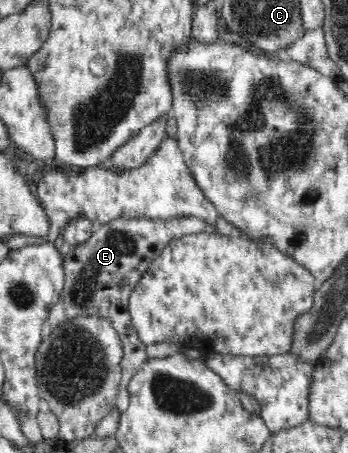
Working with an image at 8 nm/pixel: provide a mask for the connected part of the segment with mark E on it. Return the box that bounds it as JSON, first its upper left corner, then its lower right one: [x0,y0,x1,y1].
[46,216,216,413]

